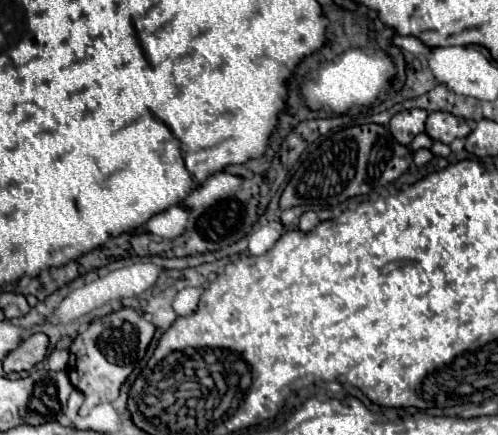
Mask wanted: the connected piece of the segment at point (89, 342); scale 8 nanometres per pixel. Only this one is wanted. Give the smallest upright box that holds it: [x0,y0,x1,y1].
[67,308,155,416]

